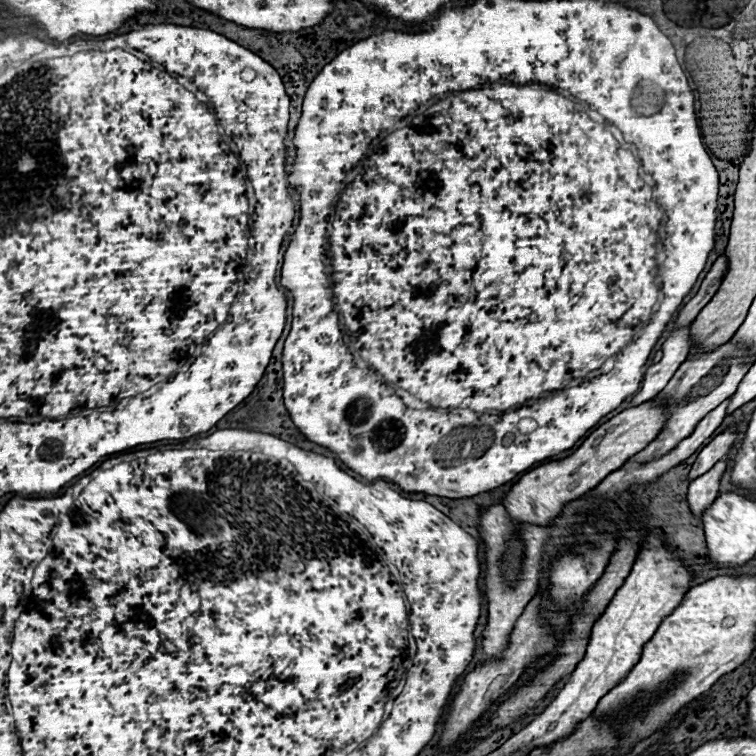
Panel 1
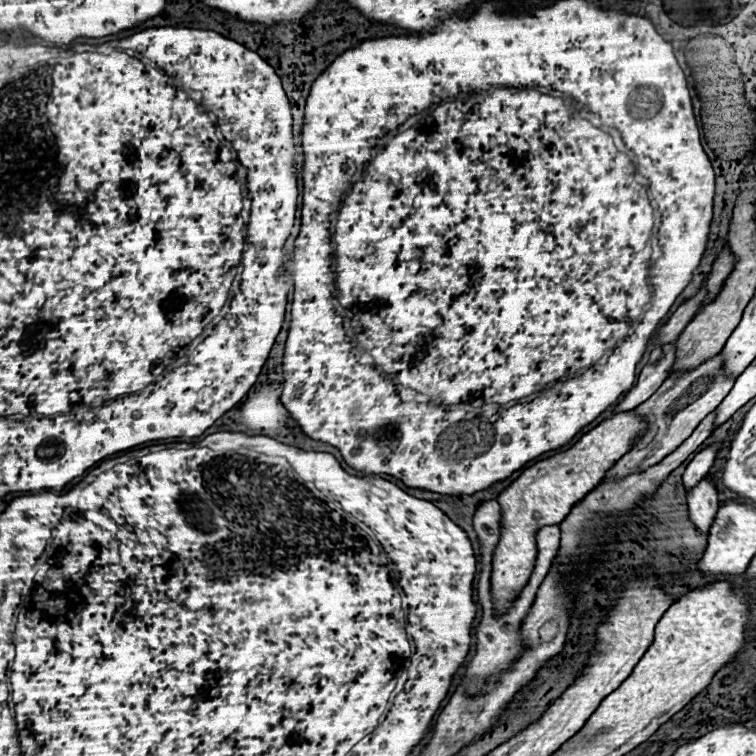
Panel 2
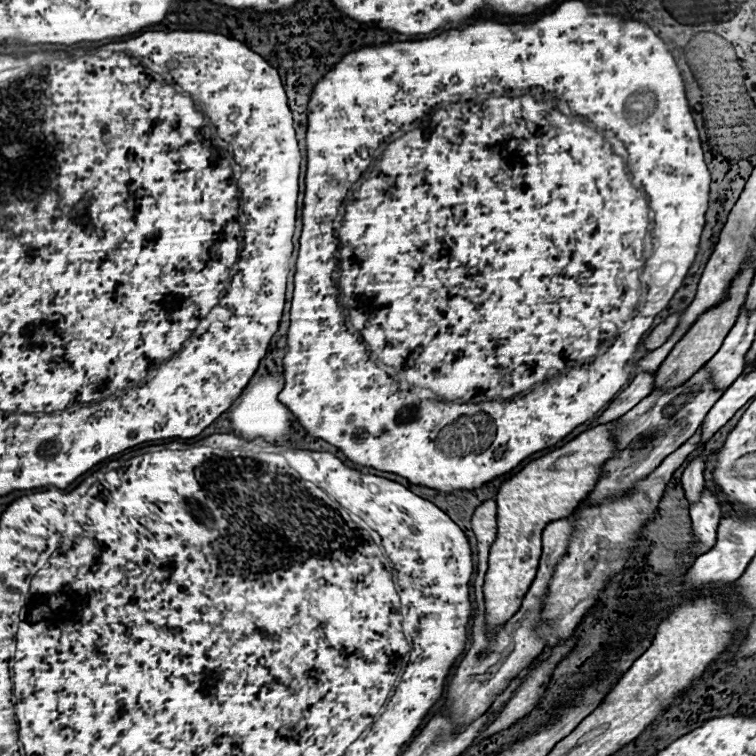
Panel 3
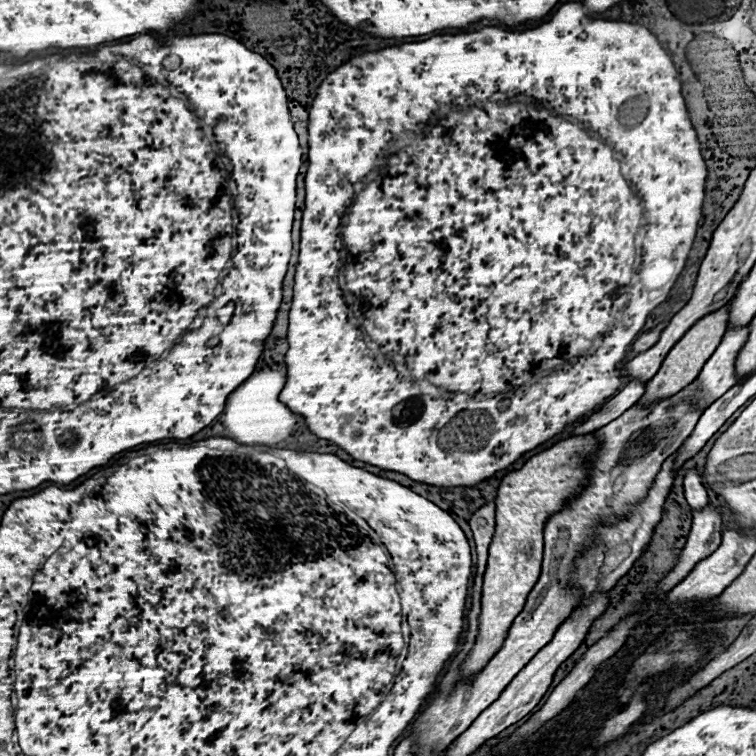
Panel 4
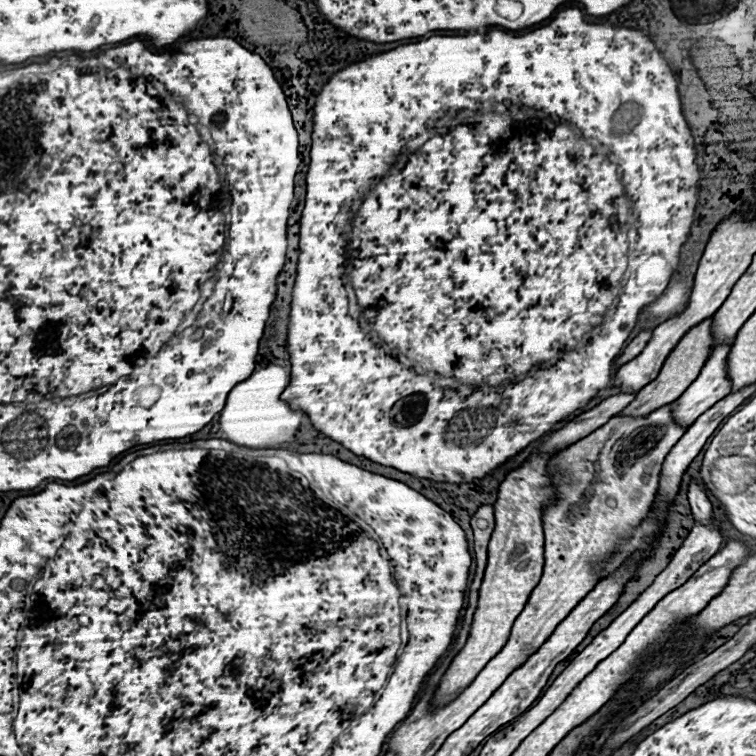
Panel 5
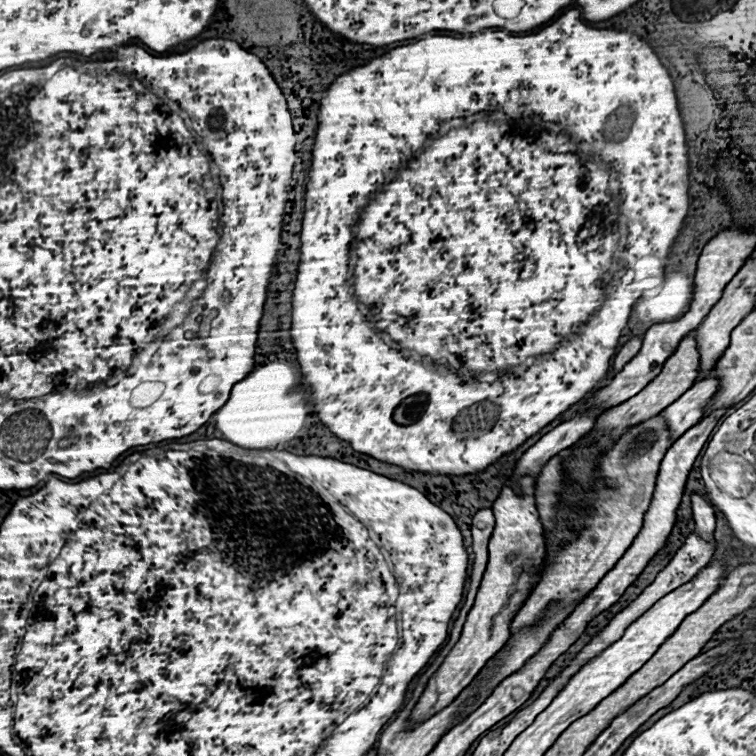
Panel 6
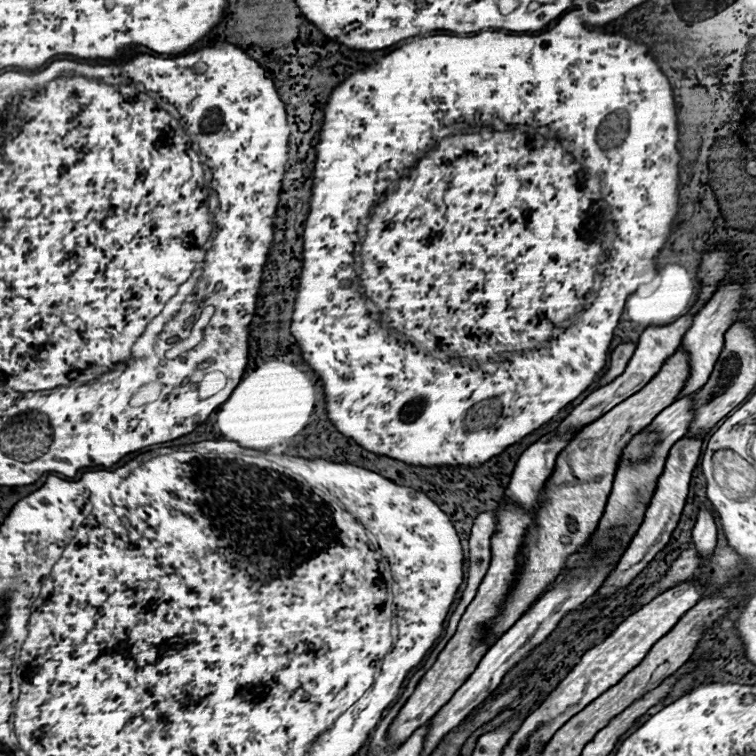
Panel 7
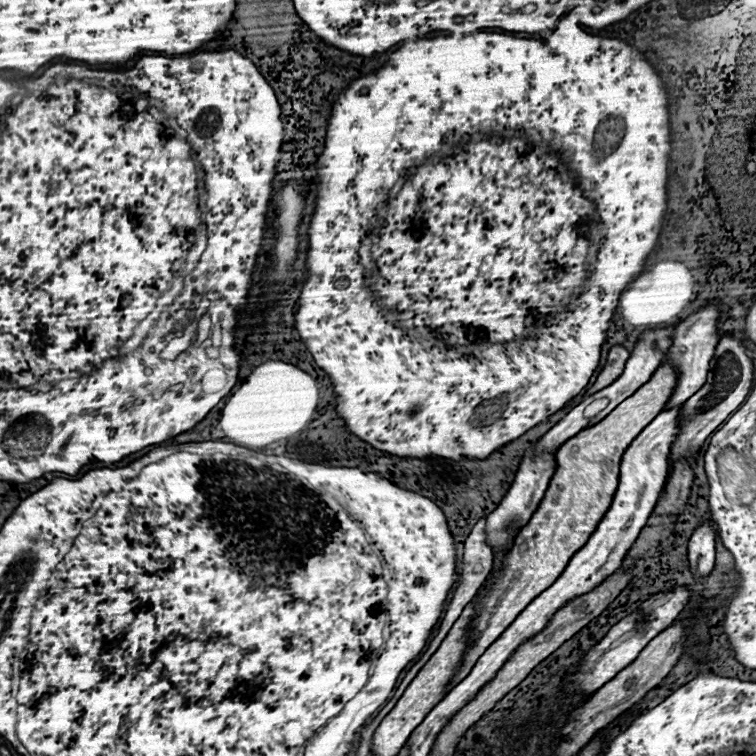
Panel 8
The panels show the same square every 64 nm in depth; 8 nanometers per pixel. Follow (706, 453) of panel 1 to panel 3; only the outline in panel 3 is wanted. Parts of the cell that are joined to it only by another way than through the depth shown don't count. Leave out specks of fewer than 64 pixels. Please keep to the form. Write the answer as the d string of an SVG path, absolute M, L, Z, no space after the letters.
M696 458L682 474L682 486L688 502L698 502L704 490L704 458Z

